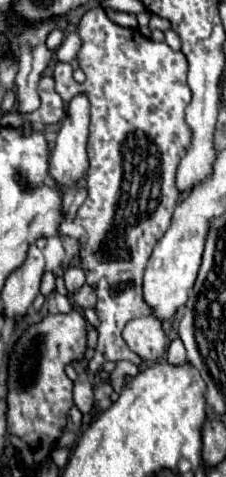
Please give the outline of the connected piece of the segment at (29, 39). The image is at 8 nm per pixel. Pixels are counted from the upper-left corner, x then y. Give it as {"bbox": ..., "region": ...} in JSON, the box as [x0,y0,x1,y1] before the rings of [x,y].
{"bbox":[16,17,64,113],"region":[[[56,17],[56,21],[48,21],[48,25],[36,29],[20,29],[20,69],[16,75],[18,103],[22,113],[36,111],[40,107],[40,99],[36,97],[36,85],[50,61],[50,51],[44,41],[52,29],[64,29],[64,17]]]}

